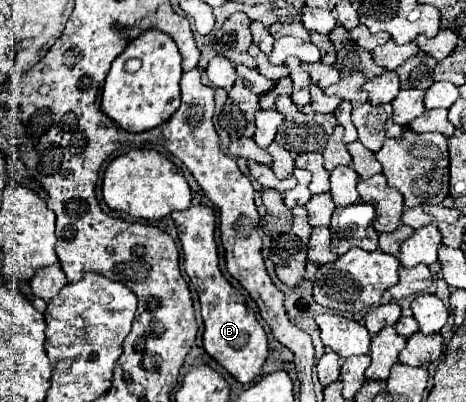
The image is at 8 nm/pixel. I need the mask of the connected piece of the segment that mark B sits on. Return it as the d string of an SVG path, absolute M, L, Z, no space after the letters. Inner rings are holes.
M196 204L186 210L172 212L172 218L176 222L178 236L184 248L184 270L200 296L204 318L204 350L214 360L218 360L238 382L250 384L258 376L268 356L268 336L256 314L248 310L244 294L234 288L220 272L218 246L214 240L216 214L210 206Z

